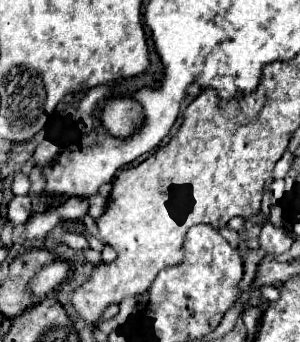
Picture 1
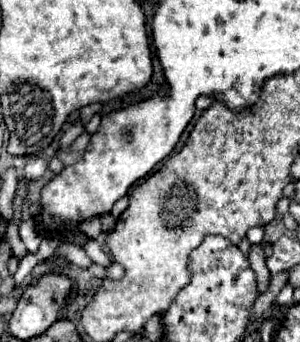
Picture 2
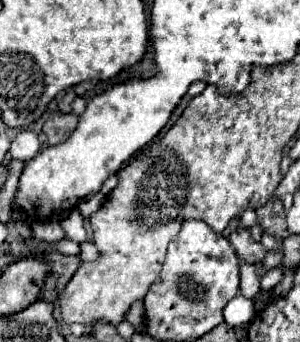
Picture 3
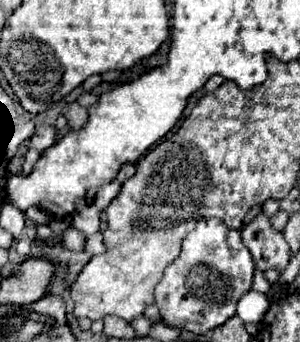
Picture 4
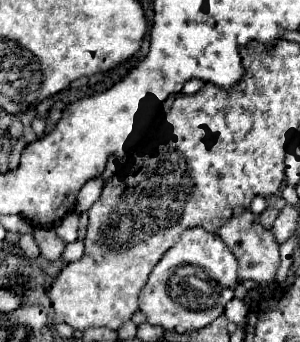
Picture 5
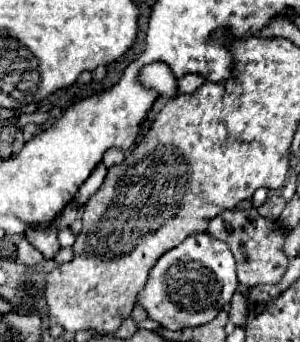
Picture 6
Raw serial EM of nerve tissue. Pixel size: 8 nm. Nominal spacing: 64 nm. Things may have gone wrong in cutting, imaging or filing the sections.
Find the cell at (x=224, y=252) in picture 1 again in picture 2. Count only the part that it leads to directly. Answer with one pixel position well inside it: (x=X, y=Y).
(x=210, y=315)

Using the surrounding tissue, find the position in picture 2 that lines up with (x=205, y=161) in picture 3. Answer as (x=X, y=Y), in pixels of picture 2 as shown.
(x=216, y=174)

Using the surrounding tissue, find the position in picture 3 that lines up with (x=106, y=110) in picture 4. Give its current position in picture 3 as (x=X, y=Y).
(x=88, y=116)

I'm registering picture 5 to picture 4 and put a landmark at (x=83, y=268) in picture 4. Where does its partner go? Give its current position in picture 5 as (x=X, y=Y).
(x=67, y=275)

